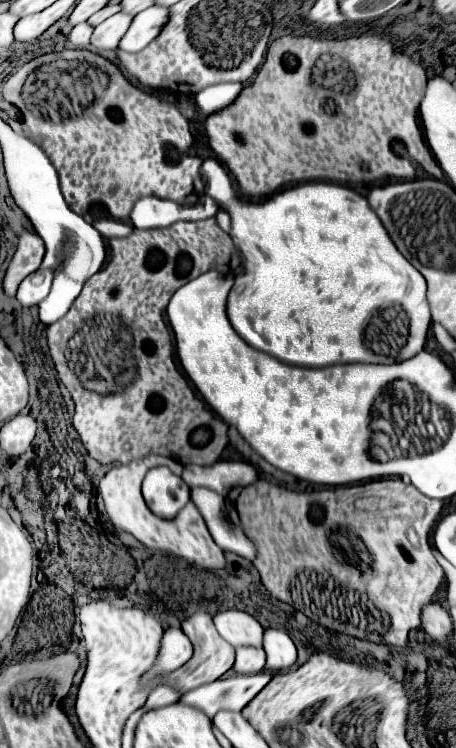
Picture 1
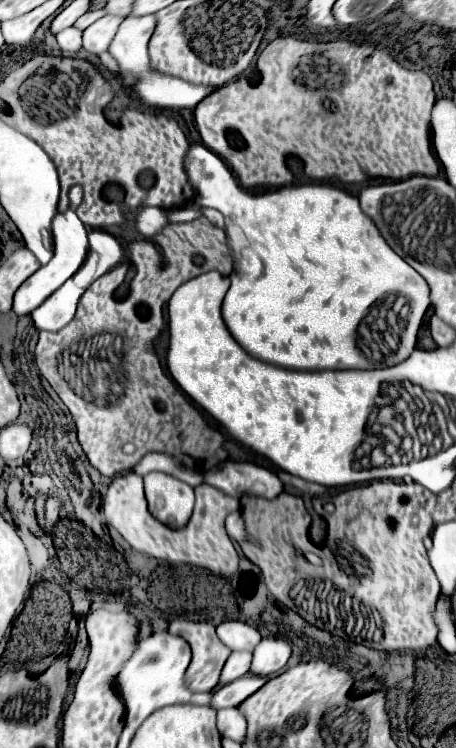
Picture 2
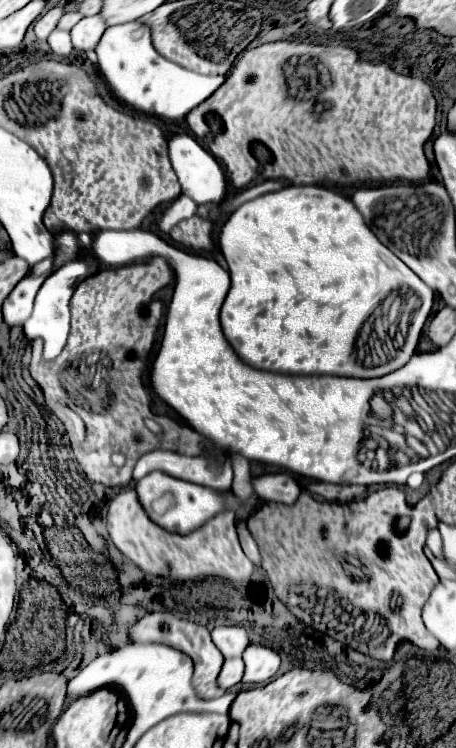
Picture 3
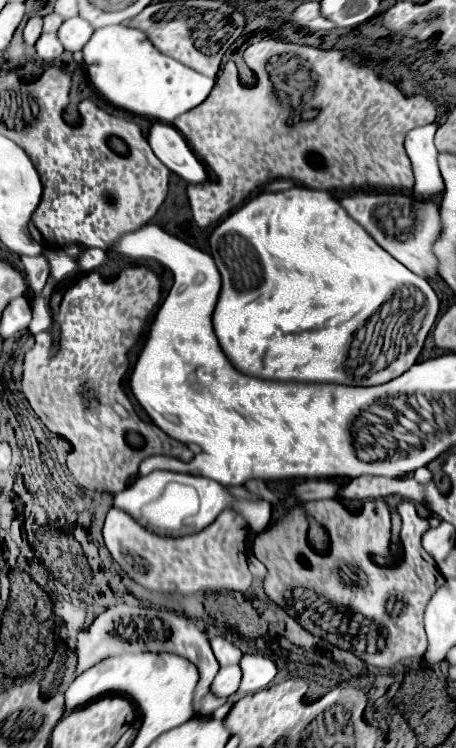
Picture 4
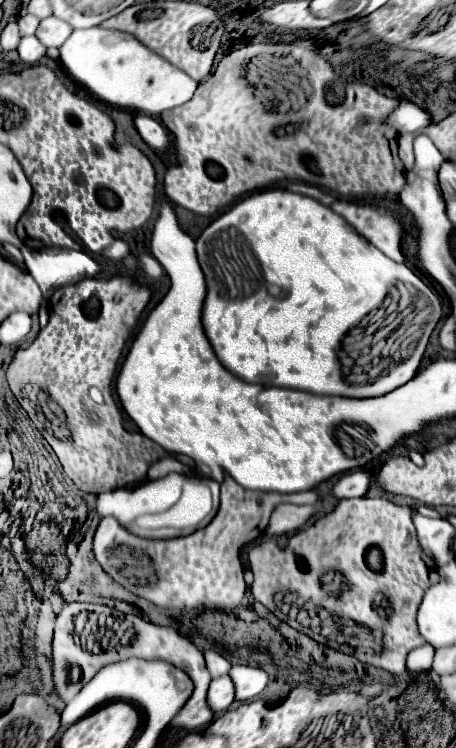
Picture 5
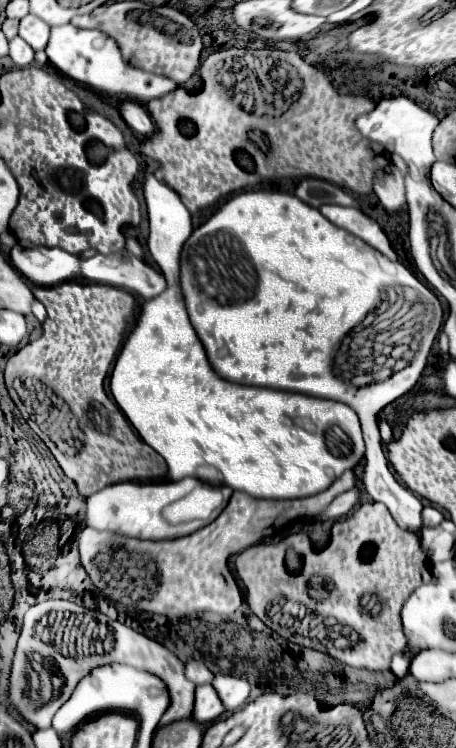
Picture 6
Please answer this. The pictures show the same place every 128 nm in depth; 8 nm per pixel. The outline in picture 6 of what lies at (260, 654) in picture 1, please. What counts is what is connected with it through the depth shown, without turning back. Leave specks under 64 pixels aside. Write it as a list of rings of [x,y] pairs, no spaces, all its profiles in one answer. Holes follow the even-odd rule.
[[[204,684],[196,688],[194,702],[194,720],[196,722],[212,722],[224,712],[224,704],[212,684]]]

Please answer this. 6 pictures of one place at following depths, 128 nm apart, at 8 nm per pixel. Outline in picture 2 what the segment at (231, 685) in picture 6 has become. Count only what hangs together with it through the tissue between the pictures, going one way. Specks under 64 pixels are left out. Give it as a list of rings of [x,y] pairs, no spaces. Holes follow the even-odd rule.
[[[264,638],[254,648],[254,660],[250,672],[256,676],[272,676],[278,674],[292,656],[292,646],[282,638]]]

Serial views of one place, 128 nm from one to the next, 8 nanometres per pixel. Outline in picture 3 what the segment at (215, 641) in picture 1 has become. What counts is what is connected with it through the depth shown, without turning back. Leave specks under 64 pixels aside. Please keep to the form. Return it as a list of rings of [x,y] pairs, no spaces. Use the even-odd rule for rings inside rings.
[[[152,612],[148,616],[144,616],[132,630],[130,630],[130,636],[132,638],[140,638],[142,642],[160,642],[160,644],[170,644],[174,648],[180,648],[182,652],[186,652],[192,661],[194,662],[193,677],[198,679],[196,684],[196,694],[200,698],[216,698],[216,696],[222,696],[224,690],[218,688],[216,684],[216,678],[218,678],[218,672],[222,668],[222,662],[224,662],[224,656],[222,652],[212,644],[210,640],[210,630],[202,624],[196,624],[196,622],[188,622],[188,620],[180,620],[168,612]]]

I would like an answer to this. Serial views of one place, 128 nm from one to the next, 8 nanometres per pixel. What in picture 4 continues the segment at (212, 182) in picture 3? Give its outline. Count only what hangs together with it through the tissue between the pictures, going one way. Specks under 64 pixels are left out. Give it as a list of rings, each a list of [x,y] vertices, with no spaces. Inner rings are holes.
[[[154,122],[150,128],[150,146],[160,162],[164,162],[184,182],[198,184],[209,178],[206,164],[194,154],[186,138],[176,132],[172,124]]]

